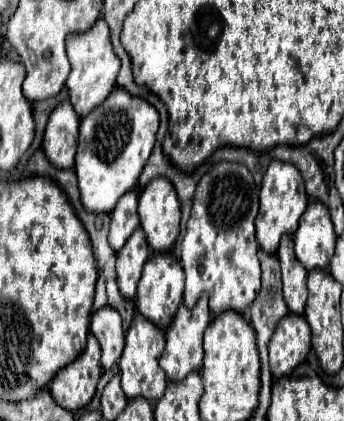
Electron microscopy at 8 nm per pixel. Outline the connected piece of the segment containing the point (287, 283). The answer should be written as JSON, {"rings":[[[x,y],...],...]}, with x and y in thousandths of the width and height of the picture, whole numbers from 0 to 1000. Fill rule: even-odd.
{"rings":[[[826,561],[808,589],[808,618],[820,632],[820,675],[826,675],[826,717],[849,746],[884,746],[890,727],[890,641],[860,618],[849,561]]]}

